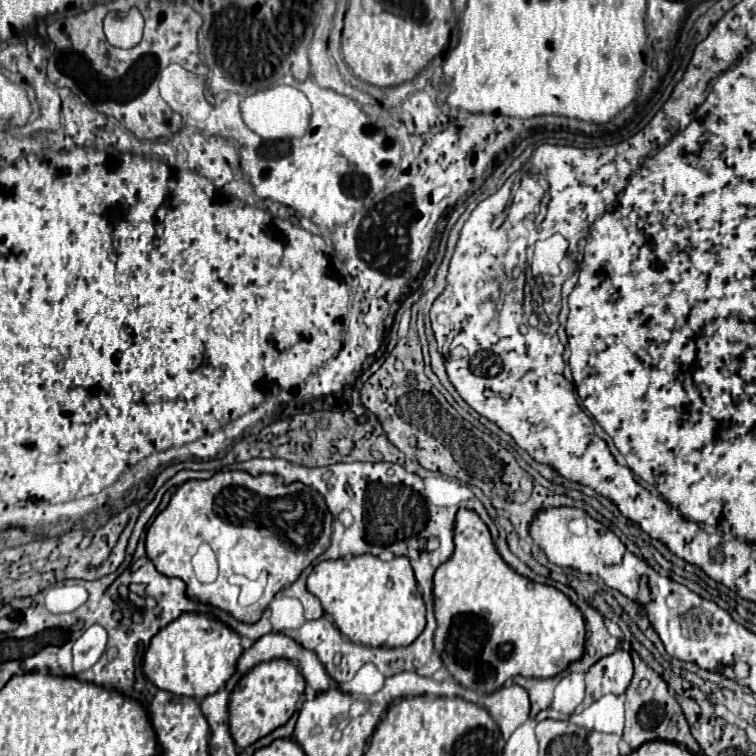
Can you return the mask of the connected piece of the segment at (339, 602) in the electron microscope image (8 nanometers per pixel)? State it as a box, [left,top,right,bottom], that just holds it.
[308,554,424,646]

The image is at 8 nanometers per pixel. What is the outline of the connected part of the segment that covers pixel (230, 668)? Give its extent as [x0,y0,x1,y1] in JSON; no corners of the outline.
[144,612,242,700]

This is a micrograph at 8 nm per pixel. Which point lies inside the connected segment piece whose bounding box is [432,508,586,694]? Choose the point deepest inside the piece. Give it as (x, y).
(493, 624)

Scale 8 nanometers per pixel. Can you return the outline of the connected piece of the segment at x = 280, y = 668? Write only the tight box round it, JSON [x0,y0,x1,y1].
[228,660,306,748]

